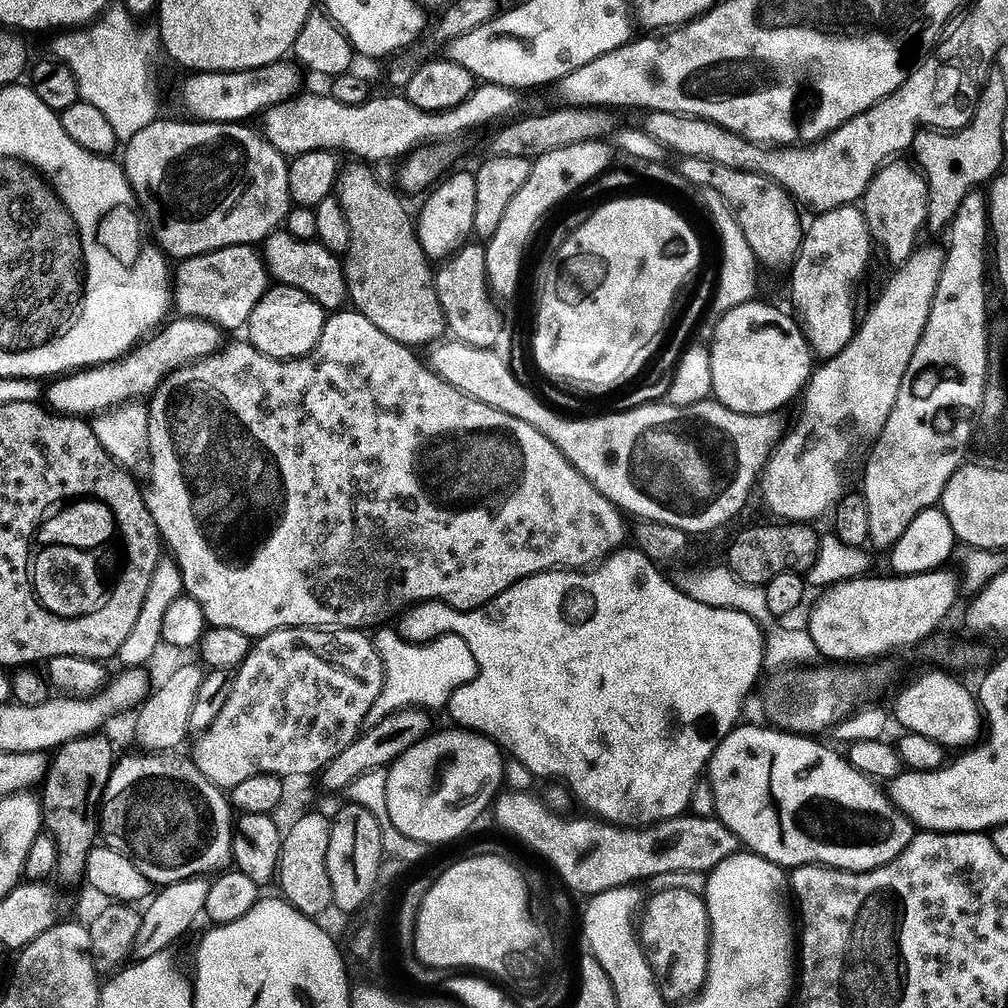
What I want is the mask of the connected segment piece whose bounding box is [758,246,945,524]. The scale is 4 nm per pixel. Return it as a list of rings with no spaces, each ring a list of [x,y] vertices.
[[[917,247],[911,258],[895,269],[888,285],[880,292],[880,297],[872,304],[868,317],[859,321],[856,336],[833,360],[823,361],[813,371],[807,388],[802,393],[804,413],[796,420],[796,425],[787,429],[786,435],[773,452],[758,481],[758,494],[764,504],[773,512],[775,519],[789,524],[816,522],[819,516],[833,511],[846,493],[844,487],[844,467],[859,444],[867,445],[875,441],[886,426],[894,406],[898,402],[898,390],[918,342],[926,330],[930,310],[934,306],[934,294],[938,290],[938,278],[942,278],[945,249]]]

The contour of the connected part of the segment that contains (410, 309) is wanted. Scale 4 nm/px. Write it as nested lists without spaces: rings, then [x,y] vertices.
[[[355,232],[346,260],[364,260],[364,264],[348,264],[352,267],[348,288],[356,288],[356,297],[350,304],[370,318],[382,334],[413,350],[441,339],[442,302],[438,302],[433,265],[424,255],[416,232]]]

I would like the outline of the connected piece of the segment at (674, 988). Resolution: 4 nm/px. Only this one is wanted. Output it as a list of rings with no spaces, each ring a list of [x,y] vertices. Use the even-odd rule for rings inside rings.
[[[668,888],[656,897],[647,901],[642,912],[642,919],[638,924],[638,935],[652,963],[652,972],[656,976],[656,983],[660,986],[660,993],[669,1005],[676,1006],[683,1000],[695,1001],[704,991],[704,983],[708,977],[708,955],[712,945],[712,927],[708,905],[699,891],[691,892],[688,888]]]

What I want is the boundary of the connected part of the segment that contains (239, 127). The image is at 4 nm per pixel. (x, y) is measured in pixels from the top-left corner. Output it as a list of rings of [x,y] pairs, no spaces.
[[[158,118],[153,124],[146,126],[146,130],[141,130],[139,134],[134,134],[134,138],[127,141],[125,148],[128,149],[124,152],[124,160],[122,159],[122,167],[124,173],[128,176],[133,192],[136,194],[139,211],[142,213],[143,219],[150,225],[151,235],[154,237],[160,251],[173,261],[183,262],[195,256],[205,256],[207,252],[217,252],[230,246],[242,246],[243,244],[263,245],[268,235],[277,231],[287,221],[288,214],[294,207],[292,195],[290,194],[289,161],[257,129],[255,132],[254,129],[248,128],[252,126],[249,126],[247,123],[205,124],[203,122],[184,120]]]

